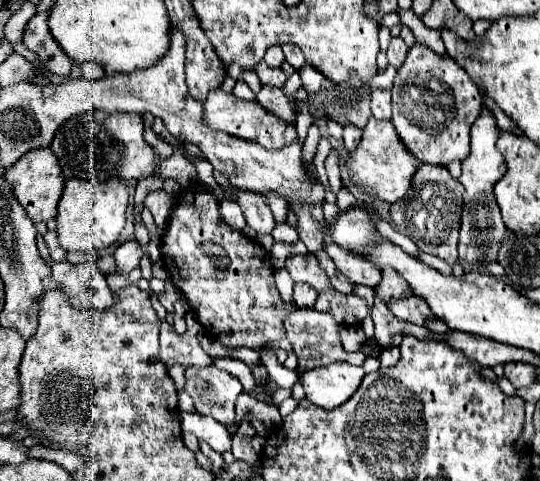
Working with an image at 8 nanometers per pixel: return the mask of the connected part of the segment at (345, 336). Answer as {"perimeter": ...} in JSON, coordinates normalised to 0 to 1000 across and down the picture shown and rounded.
{"perimeter":[[[663,678],[652,682],[630,682],[630,711],[641,732],[656,732],[667,723],[667,711],[674,711],[678,699]]]}

